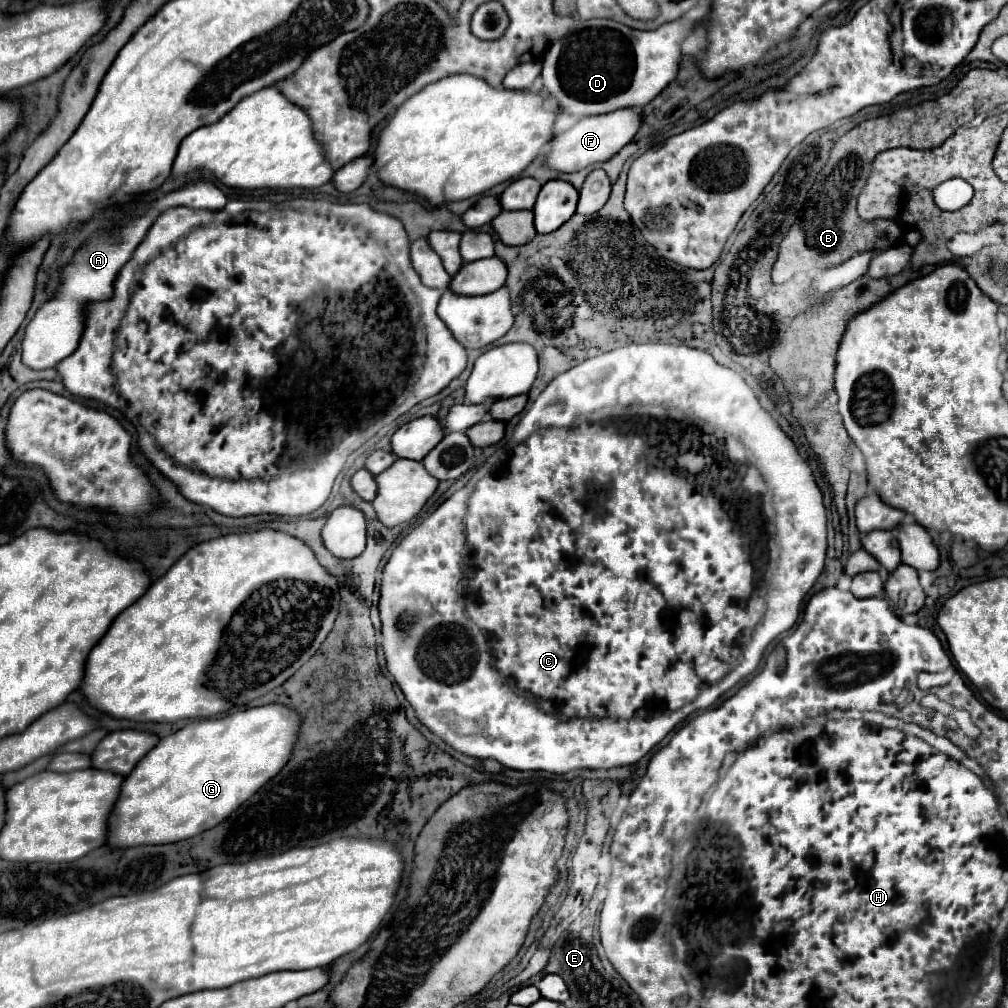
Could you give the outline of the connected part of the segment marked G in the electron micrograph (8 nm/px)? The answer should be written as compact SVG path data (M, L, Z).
M265 704L265 706L257 706L257 708L247 708L235 714L227 714L221 718L209 718L209 720L193 720L189 722L185 728L181 728L179 732L161 738L159 744L149 750L149 756L145 756L141 760L141 764L135 766L135 770L125 776L125 782L121 786L121 796L113 808L113 814L109 818L109 846L119 846L119 848L129 848L129 846L141 846L141 844L169 844L169 842L179 842L185 838L191 838L195 834L201 834L203 830L209 830L213 826L217 826L219 822L223 822L235 808L239 808L245 800L249 800L249 796L253 796L259 788L263 788L273 776L277 776L277 772L281 772L281 768L287 764L289 756L293 754L293 744L297 744L297 712L293 712L293 708L285 708L285 704Z

